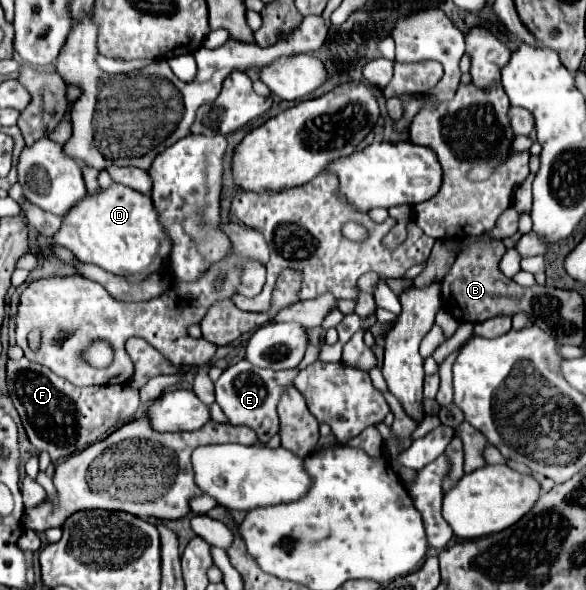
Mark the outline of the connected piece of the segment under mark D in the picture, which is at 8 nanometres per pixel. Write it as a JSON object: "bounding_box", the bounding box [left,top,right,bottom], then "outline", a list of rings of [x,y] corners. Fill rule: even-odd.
{"bounding_box":[53,184,171,280],"outline":[[[113,184],[111,188],[81,200],[65,216],[53,242],[71,250],[73,256],[85,264],[95,264],[107,272],[132,280],[161,271],[171,262],[171,238],[159,222],[151,198],[121,184]],[[157,256],[163,261],[159,270],[156,270]]]}

